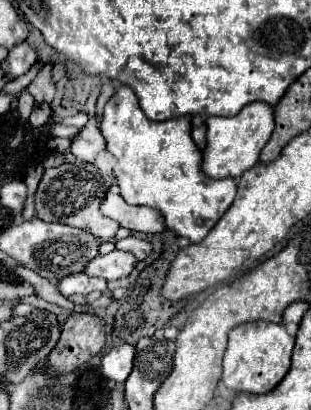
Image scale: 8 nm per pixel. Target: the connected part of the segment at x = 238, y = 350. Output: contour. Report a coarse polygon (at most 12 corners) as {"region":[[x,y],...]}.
{"region":[[281,323],[229,333],[223,385],[269,393],[287,375],[295,339]]}

